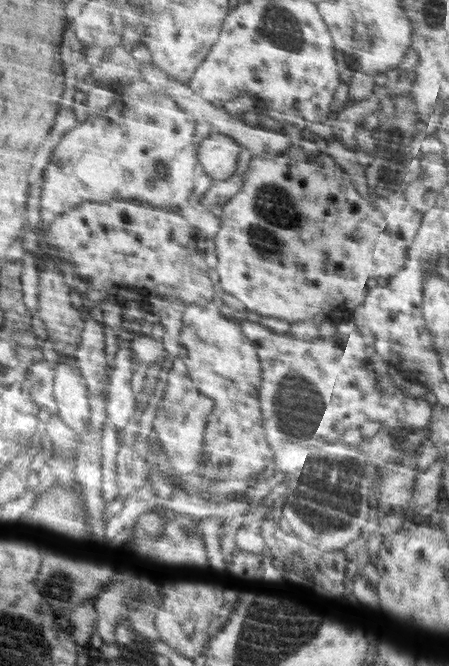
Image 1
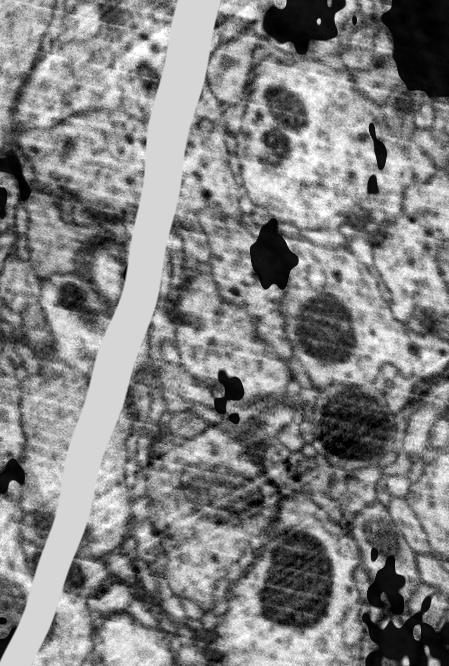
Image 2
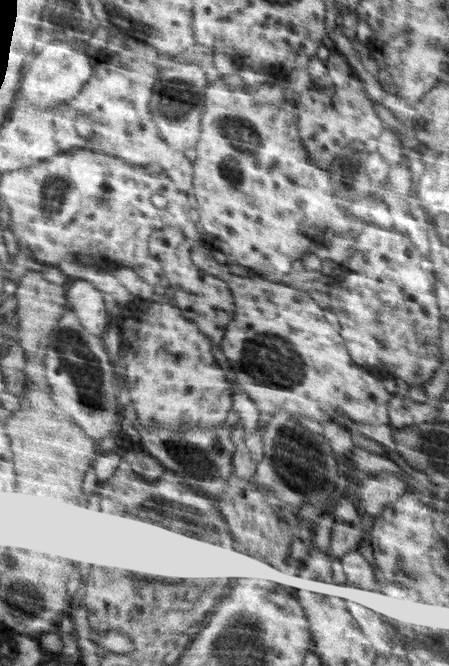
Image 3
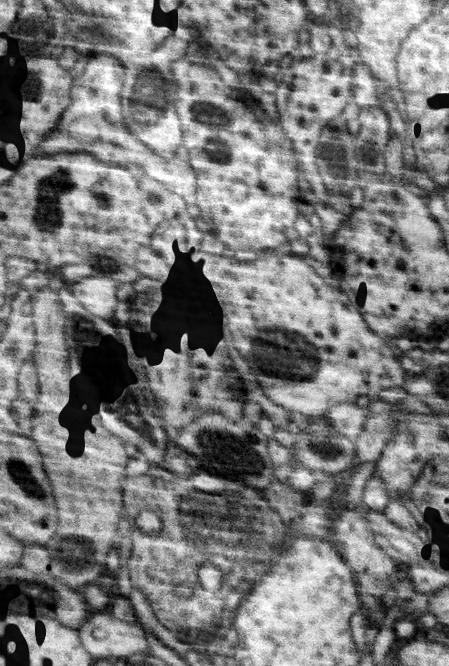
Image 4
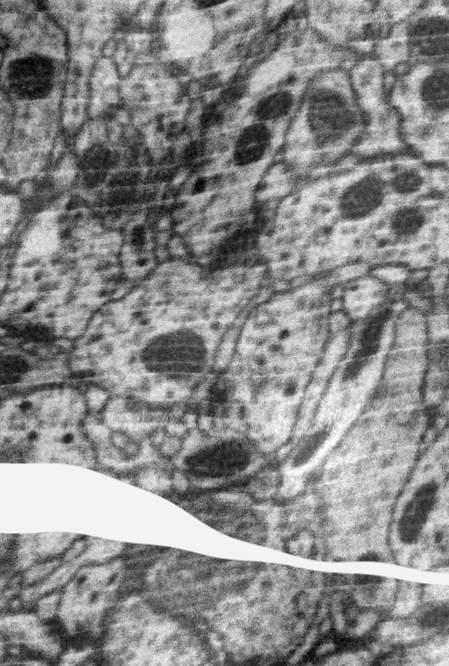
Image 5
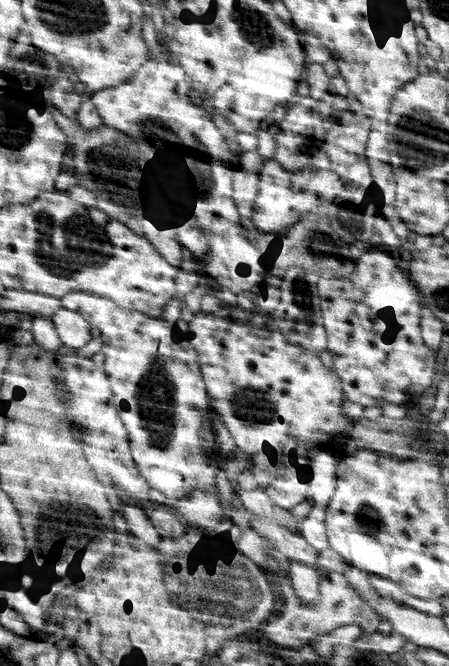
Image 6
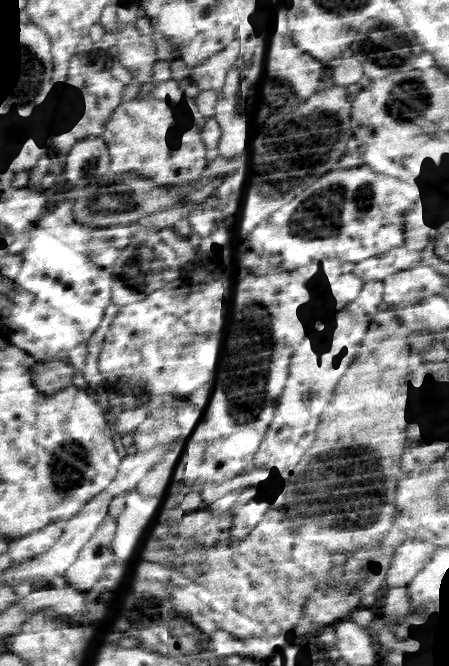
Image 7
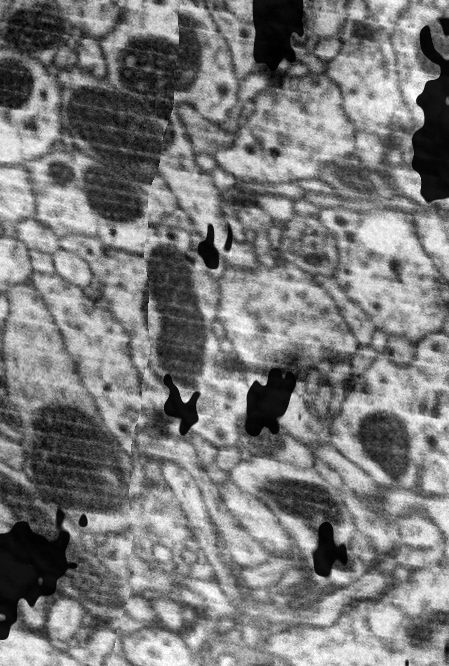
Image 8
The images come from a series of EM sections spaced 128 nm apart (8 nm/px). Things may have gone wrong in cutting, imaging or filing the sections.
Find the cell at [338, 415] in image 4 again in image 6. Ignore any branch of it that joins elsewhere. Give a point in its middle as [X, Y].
[286, 493]

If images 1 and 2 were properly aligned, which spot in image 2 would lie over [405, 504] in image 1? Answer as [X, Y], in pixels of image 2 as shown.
[431, 427]

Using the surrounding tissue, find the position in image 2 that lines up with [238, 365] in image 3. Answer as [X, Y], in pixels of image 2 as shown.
[290, 343]

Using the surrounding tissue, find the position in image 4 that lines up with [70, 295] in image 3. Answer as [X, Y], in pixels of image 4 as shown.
[77, 294]

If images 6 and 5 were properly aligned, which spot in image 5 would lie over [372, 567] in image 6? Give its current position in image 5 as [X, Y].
[40, 561]

